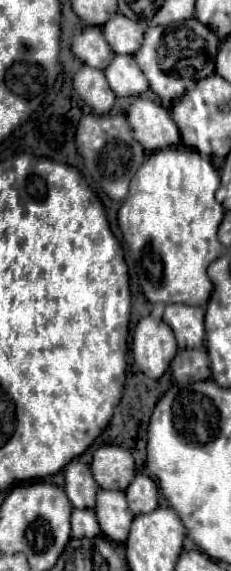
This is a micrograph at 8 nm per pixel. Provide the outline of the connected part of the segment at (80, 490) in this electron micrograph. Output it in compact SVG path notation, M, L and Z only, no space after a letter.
M72 461L64 469L64 491L76 509L92 509L96 503L98 483L92 477L92 471L86 463Z

